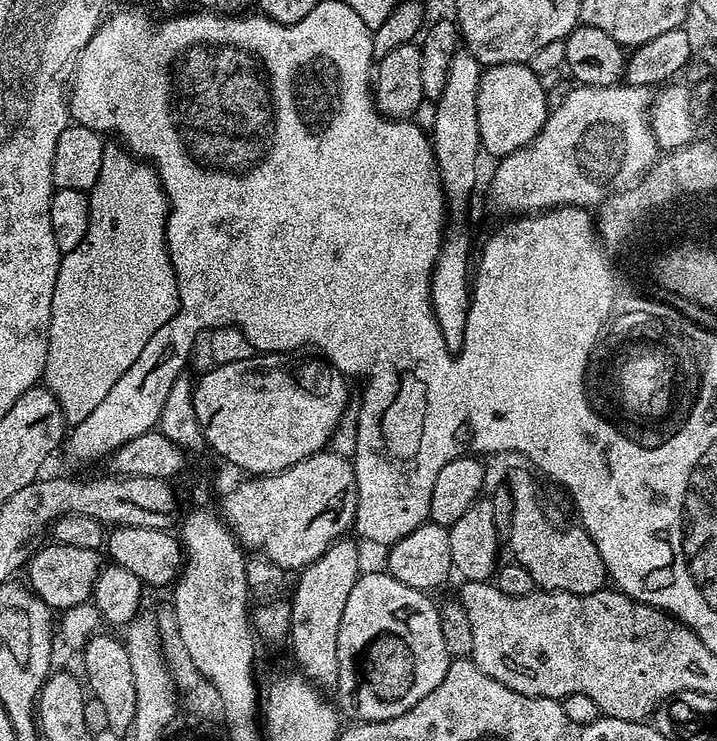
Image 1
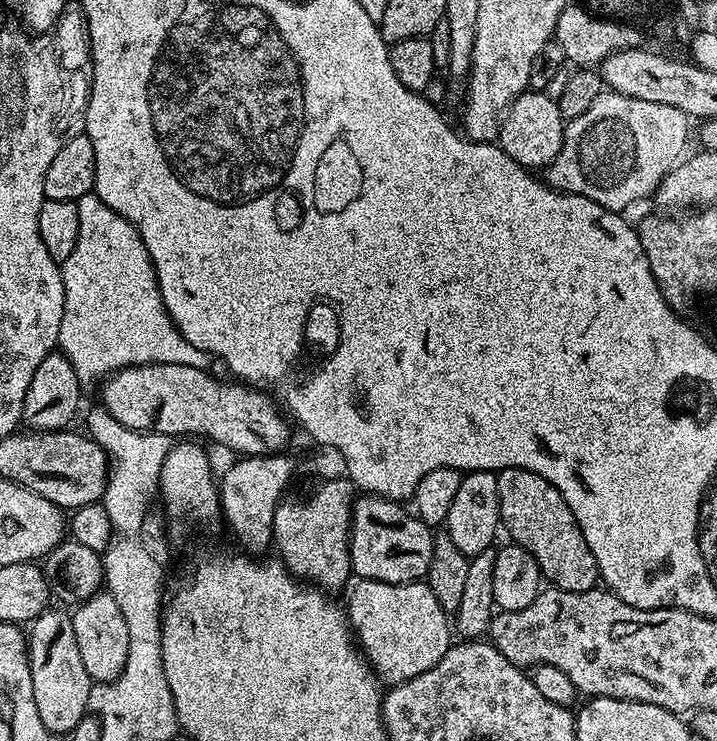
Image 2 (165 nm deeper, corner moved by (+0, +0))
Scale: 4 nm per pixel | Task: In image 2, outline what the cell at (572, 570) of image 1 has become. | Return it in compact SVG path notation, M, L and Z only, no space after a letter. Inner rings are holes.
M503 468L496 473L498 482L498 498L500 499L500 522L503 531L509 532L511 543L520 544L530 554L534 554L534 562L538 562L540 575L551 587L560 588L563 592L588 592L601 583L598 562L594 554L590 554L590 546L586 546L586 538L562 494L546 478L534 474L525 468Z

